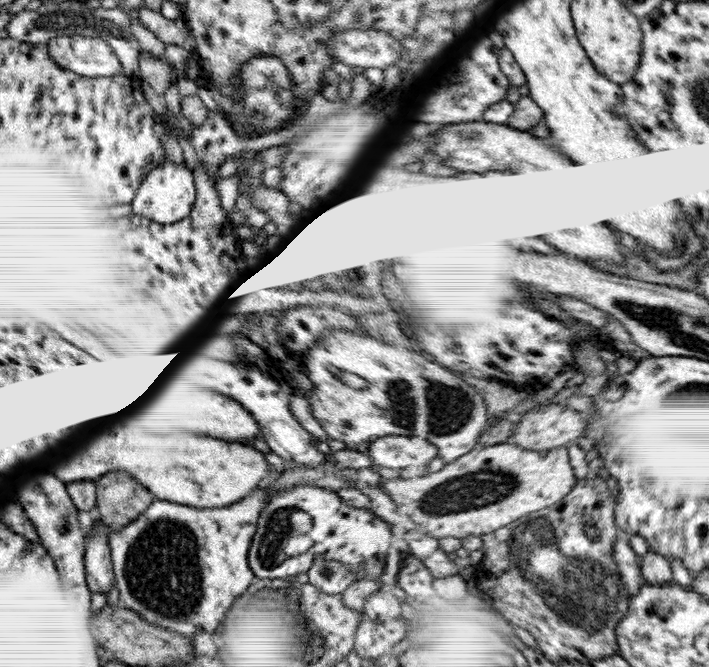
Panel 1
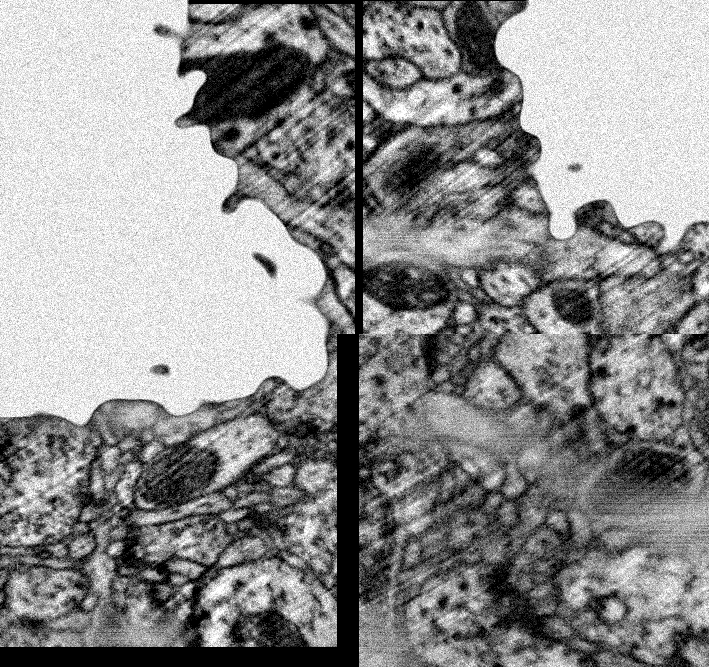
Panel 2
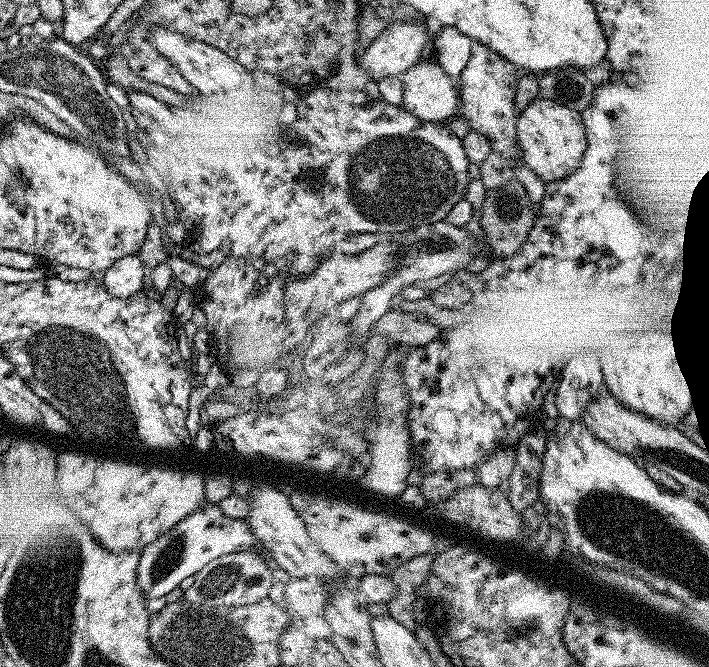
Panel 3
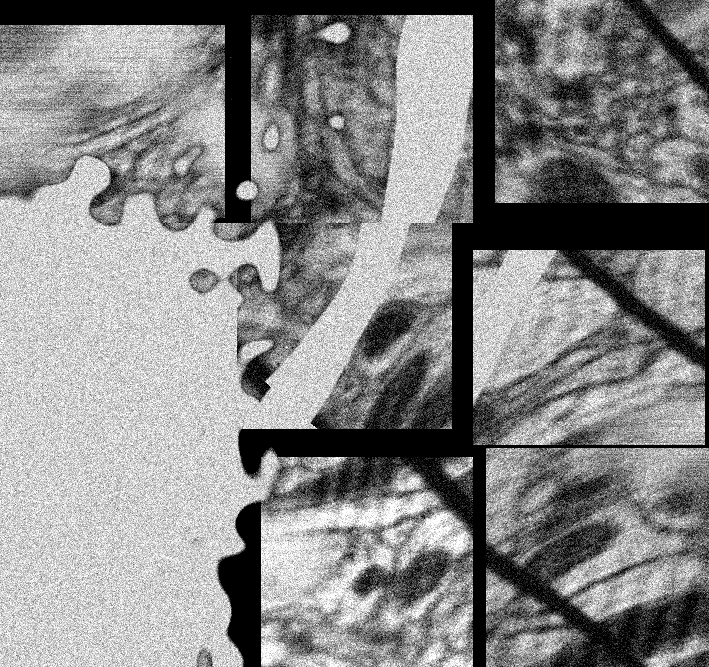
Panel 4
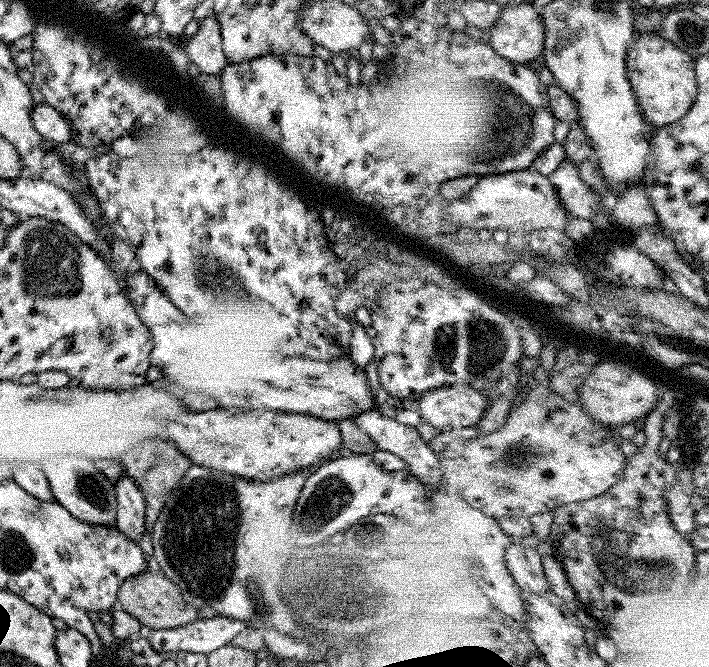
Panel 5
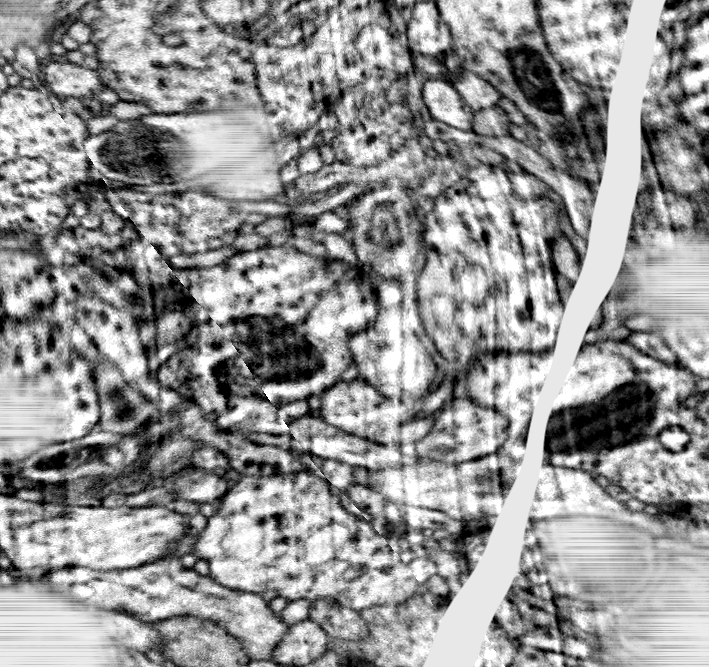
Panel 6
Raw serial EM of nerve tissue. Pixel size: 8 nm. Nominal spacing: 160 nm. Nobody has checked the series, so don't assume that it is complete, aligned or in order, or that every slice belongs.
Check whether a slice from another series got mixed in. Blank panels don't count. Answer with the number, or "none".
4

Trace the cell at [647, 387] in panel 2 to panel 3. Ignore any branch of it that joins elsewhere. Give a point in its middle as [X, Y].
[553, 141]

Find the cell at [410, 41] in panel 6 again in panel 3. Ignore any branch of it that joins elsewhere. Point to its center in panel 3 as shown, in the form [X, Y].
[429, 93]

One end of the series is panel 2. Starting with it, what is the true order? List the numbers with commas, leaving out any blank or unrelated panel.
2, 6, 1, 5, 3

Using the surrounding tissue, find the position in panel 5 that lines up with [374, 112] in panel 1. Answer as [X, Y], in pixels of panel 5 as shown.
[375, 104]

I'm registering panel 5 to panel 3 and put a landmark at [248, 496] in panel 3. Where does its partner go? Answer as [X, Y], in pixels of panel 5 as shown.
[387, 454]

